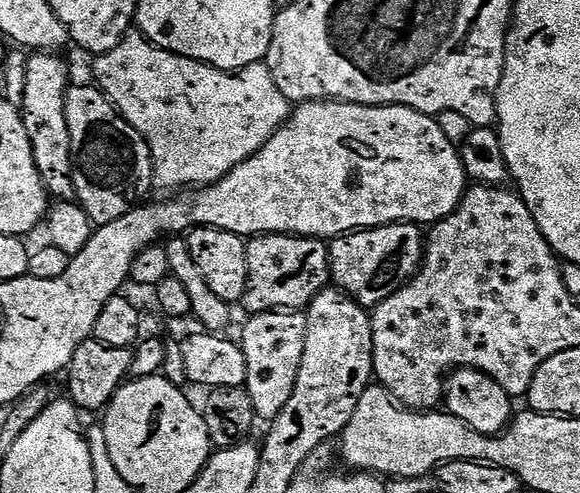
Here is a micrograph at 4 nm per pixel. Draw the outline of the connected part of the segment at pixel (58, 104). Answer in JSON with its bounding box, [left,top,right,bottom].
[21,53,75,200]

